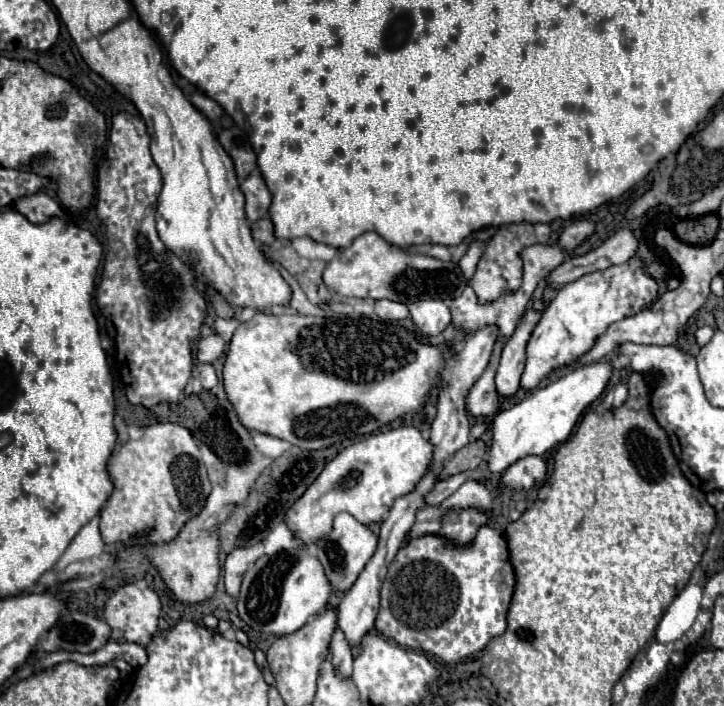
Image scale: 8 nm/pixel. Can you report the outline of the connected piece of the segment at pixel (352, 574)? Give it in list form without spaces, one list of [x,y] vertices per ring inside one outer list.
[[[349,513],[337,515],[329,535],[325,535],[323,539],[317,541],[317,557],[323,563],[333,589],[341,589],[341,591],[347,591],[355,583],[355,579],[359,577],[359,573],[363,571],[367,561],[373,557],[375,549],[377,549],[377,535],[371,531],[369,525],[359,523]]]

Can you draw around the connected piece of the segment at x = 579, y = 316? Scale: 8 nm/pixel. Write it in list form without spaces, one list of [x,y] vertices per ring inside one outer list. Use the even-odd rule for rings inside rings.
[[[631,257],[627,263],[607,267],[605,271],[593,271],[561,287],[543,311],[543,317],[527,343],[527,365],[521,377],[521,387],[533,389],[555,369],[575,363],[577,357],[593,347],[595,339],[605,333],[611,323],[643,311],[643,307],[649,307],[657,295],[659,287],[647,273],[641,257]]]

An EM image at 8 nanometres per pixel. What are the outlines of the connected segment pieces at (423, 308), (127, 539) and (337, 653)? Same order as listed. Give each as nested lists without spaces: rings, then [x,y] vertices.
[[[439,299],[415,301],[409,305],[409,313],[417,331],[425,337],[439,335],[451,323],[449,307]]]
[[[157,419],[153,424],[137,427],[124,421],[120,428],[115,427],[117,443],[107,463],[115,489],[101,511],[103,525],[99,525],[105,545],[131,543],[133,535],[145,529],[151,529],[147,537],[149,543],[171,541],[181,525],[203,509],[211,491],[201,451],[193,435],[177,423]]]
[[[341,629],[335,631],[333,641],[331,641],[331,663],[335,667],[335,673],[339,677],[351,677],[351,663],[353,663],[353,655],[351,649],[347,645],[347,639],[343,635]]]

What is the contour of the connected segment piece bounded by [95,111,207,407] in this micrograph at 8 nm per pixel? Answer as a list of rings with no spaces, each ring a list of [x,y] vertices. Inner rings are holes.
[[[121,111],[113,117],[107,159],[103,162],[103,169],[97,173],[97,215],[107,227],[109,251],[104,256],[103,277],[97,287],[95,301],[107,319],[107,333],[117,347],[117,357],[121,357],[121,379],[125,383],[127,399],[143,407],[153,407],[161,401],[179,401],[179,395],[191,377],[191,341],[199,335],[199,327],[207,309],[207,301],[193,285],[195,273],[183,265],[177,255],[167,251],[167,247],[157,237],[155,207],[159,193],[161,173],[149,151],[145,123],[139,117]]]

